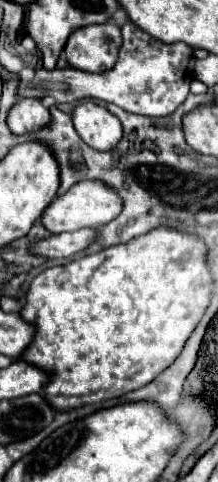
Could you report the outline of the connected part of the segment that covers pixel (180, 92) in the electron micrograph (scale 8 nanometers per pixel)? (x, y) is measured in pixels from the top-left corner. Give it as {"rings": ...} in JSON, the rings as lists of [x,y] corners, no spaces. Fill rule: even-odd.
{"rings":[[[133,21],[123,25],[123,47],[113,69],[103,73],[87,73],[73,67],[67,69],[37,69],[31,81],[21,81],[17,97],[49,95],[57,103],[71,103],[79,99],[101,99],[115,103],[125,111],[163,117],[173,113],[187,97],[189,83],[195,77],[195,55],[185,43],[161,43],[139,29]]]}

